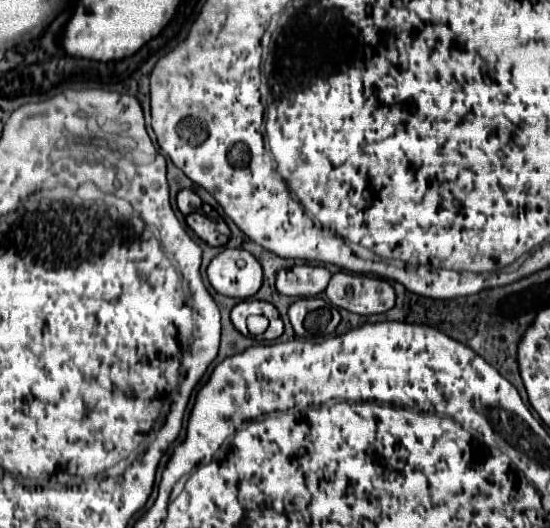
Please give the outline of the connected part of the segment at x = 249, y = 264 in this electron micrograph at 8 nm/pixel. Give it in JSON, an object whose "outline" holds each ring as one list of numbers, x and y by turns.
{"outline":[[224,249,210,261,206,273,218,293,234,299,252,297,262,285,262,267,244,249]]}

